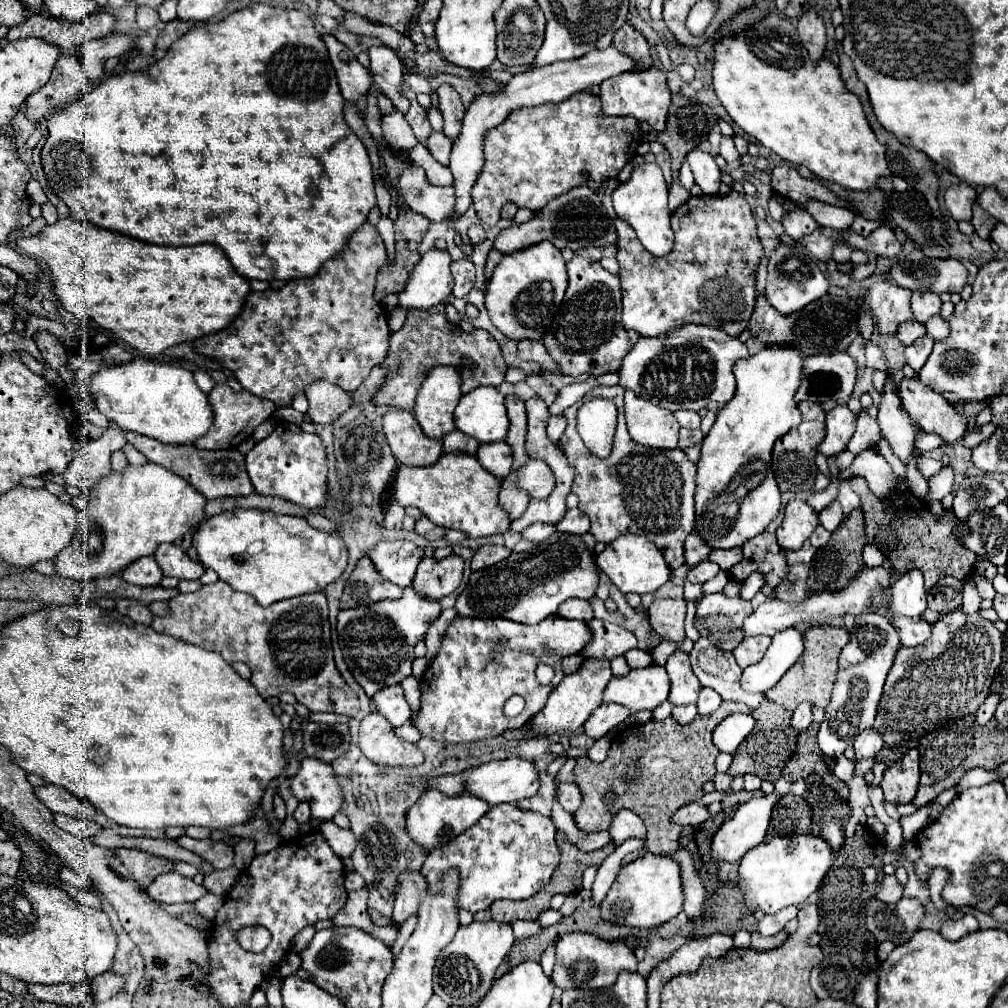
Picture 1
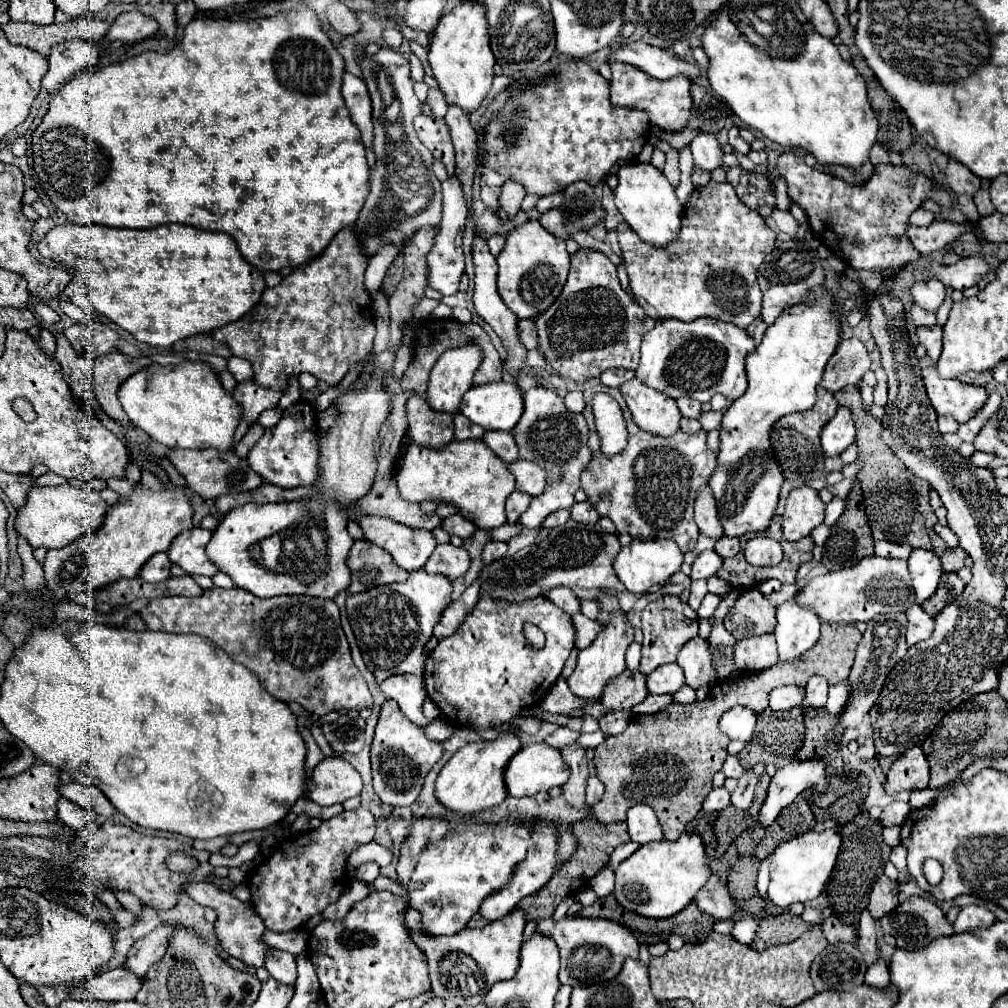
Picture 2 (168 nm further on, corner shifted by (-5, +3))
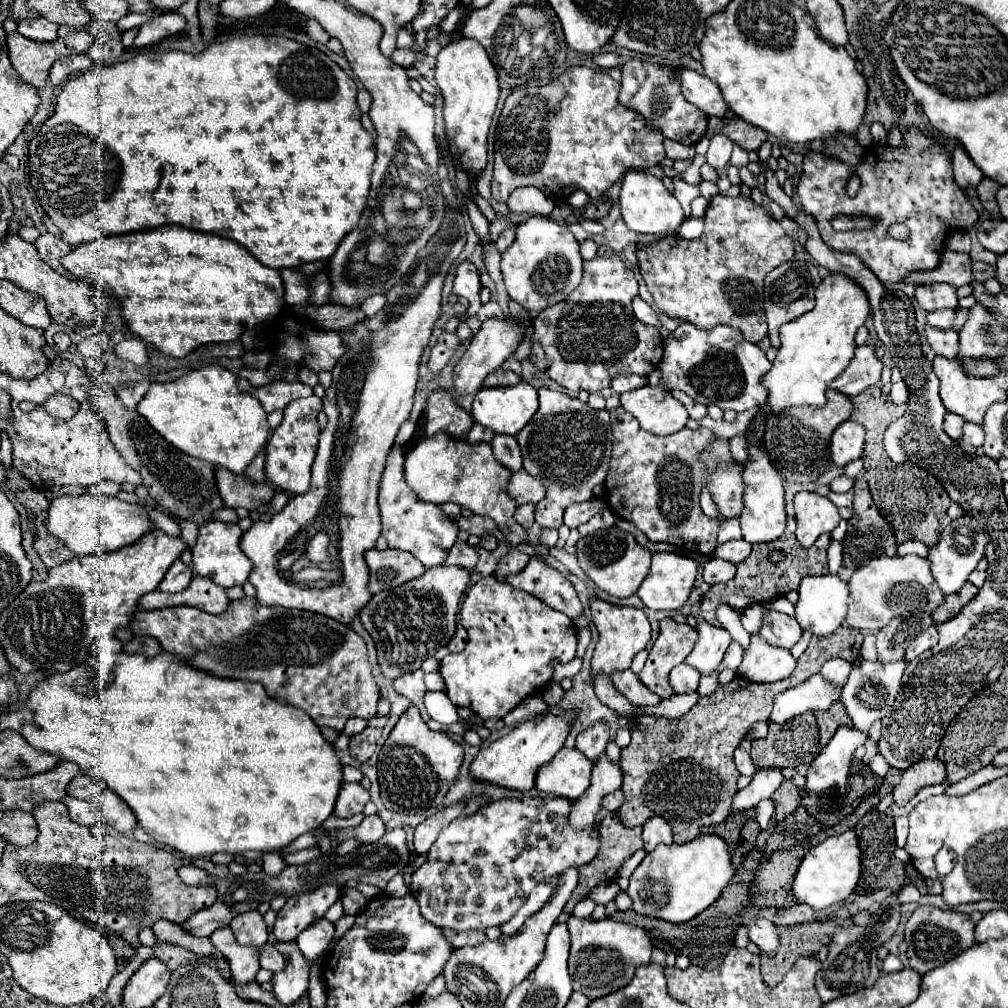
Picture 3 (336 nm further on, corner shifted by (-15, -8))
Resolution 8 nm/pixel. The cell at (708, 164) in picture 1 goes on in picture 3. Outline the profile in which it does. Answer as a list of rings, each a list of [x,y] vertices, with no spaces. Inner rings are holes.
[[[721,133],[711,137],[711,145],[707,151],[707,163],[715,169],[727,167],[729,159],[731,159],[731,147],[733,147],[733,141],[729,137],[725,137]]]

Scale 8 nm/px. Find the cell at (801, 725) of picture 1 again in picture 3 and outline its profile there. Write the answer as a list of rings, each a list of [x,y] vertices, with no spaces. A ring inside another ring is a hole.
[[[831,659],[831,661],[827,661],[827,663],[823,665],[821,675],[823,675],[825,679],[829,679],[829,681],[843,683],[843,681],[847,681],[851,667],[853,667],[853,663],[849,663],[849,661],[843,661],[843,659]]]

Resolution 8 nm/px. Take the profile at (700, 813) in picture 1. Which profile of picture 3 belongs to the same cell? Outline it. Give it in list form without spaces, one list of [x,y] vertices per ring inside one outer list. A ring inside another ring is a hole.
[[[757,767],[751,783],[735,795],[735,801],[733,801],[731,811],[751,809],[759,801],[771,799],[771,795],[781,785],[781,781],[783,781],[783,769],[771,769],[771,767],[769,769],[759,769]]]

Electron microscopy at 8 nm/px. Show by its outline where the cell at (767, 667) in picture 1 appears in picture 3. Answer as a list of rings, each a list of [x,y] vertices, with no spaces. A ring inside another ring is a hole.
[[[823,573],[823,575],[805,577],[801,581],[801,587],[799,587],[799,603],[795,605],[799,625],[803,629],[811,629],[811,633],[819,635],[819,637],[831,635],[845,621],[845,615],[847,615],[847,597],[849,597],[849,585],[839,575]]]

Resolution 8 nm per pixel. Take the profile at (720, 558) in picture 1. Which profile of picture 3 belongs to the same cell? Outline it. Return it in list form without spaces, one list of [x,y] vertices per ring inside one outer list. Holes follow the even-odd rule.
[[[733,539],[733,541],[727,541],[723,545],[717,545],[713,555],[737,565],[743,559],[747,559],[747,553],[751,553],[751,543],[747,543],[745,539]]]

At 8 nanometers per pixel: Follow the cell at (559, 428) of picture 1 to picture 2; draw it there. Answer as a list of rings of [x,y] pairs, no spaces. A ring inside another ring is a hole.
[[[569,392],[565,396],[565,406],[571,414],[577,414],[577,412],[583,412],[585,408],[585,400],[583,400],[583,392]]]

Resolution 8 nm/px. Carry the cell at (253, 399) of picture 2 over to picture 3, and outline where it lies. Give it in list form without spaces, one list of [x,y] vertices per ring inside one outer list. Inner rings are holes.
[[[283,379],[255,389],[255,397],[261,401],[267,413],[275,409],[285,409],[287,403],[309,395],[313,395],[313,389],[309,385],[303,385],[299,381],[283,381]]]

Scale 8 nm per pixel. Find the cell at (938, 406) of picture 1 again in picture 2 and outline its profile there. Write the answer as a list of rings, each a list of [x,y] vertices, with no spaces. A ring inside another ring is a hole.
[[[925,356],[921,362],[921,376],[925,382],[925,392],[931,400],[933,410],[943,416],[951,414],[959,424],[973,418],[983,404],[987,402],[987,392],[981,386],[963,384],[959,380],[945,380],[939,378],[933,362]]]

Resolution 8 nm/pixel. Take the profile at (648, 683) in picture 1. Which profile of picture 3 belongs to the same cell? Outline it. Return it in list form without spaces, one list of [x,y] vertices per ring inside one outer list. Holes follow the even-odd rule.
[[[687,663],[677,665],[669,675],[675,693],[691,693],[691,691],[695,691],[697,685],[699,685],[699,677],[701,677],[701,673],[697,669],[691,669]]]

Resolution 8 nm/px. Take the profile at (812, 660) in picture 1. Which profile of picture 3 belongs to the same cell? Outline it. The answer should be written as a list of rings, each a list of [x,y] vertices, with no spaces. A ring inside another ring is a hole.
[[[841,625],[835,633],[831,633],[831,637],[811,637],[809,647],[797,659],[797,669],[793,671],[793,675],[789,679],[783,679],[777,683],[753,683],[753,681],[747,681],[745,677],[735,677],[729,683],[717,687],[715,693],[701,697],[697,701],[697,705],[691,707],[691,713],[687,713],[687,717],[679,717],[679,721],[667,721],[665,717],[639,717],[637,723],[641,725],[641,729],[633,729],[633,739],[621,751],[621,759],[619,759],[621,769],[625,773],[625,779],[623,779],[625,803],[617,813],[619,813],[619,819],[623,821],[623,825],[637,827],[637,825],[643,825],[645,819],[659,815],[665,821],[669,821],[669,825],[673,827],[673,839],[677,843],[687,843],[699,835],[699,829],[703,825],[723,823],[727,819],[727,815],[731,813],[731,803],[737,793],[737,779],[741,775],[735,769],[733,751],[739,745],[739,741],[747,735],[751,725],[755,721],[768,722],[775,695],[781,691],[787,691],[789,687],[799,685],[799,683],[807,681],[811,675],[819,673],[821,665],[825,661],[835,659],[835,657],[847,659],[851,663],[861,661],[861,653],[859,653],[861,643],[863,643],[863,635],[859,633],[859,639],[857,639],[857,629]],[[673,731],[681,733],[679,741],[669,739],[669,735]]]

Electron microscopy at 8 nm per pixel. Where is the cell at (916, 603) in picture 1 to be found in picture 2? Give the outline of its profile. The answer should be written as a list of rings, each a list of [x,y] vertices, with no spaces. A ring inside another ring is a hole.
[[[913,550],[907,562],[909,562],[909,574],[913,578],[915,604],[923,604],[937,590],[937,582],[943,574],[941,562],[937,554],[931,550]]]

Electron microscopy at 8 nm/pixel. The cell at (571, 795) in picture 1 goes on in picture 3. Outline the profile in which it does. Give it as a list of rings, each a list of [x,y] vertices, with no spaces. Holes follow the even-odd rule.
[[[617,789],[615,793],[609,793],[609,795],[605,795],[603,797],[603,801],[601,801],[601,807],[605,807],[607,811],[619,811],[619,807],[623,805],[623,791],[621,789]]]

